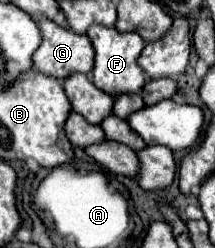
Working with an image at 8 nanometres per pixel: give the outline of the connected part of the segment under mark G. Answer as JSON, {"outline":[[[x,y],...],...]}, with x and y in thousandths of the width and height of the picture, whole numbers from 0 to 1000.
{"outline":[[[209,69],[181,117],[200,165],[153,222],[163,286],[284,327],[340,294],[414,302],[433,286],[433,190],[405,141],[349,141],[330,117],[293,117]]]}

